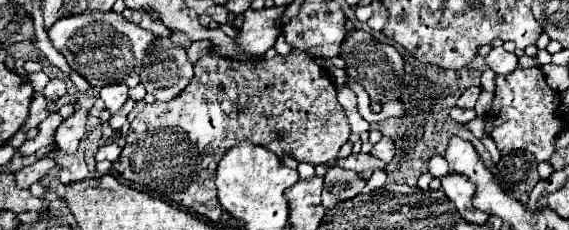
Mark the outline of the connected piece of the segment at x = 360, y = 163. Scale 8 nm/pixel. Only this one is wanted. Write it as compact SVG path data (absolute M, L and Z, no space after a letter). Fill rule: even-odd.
M350 153L348 157L338 157L338 161L334 165L345 169L352 169L356 173L364 173L368 169L376 171L376 169L384 169L386 167L380 159L372 157L370 153Z

